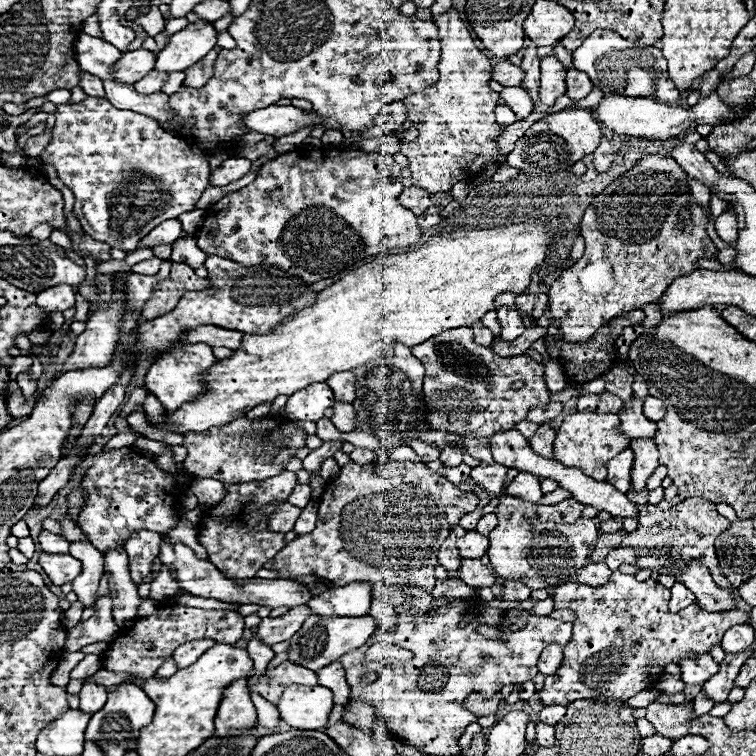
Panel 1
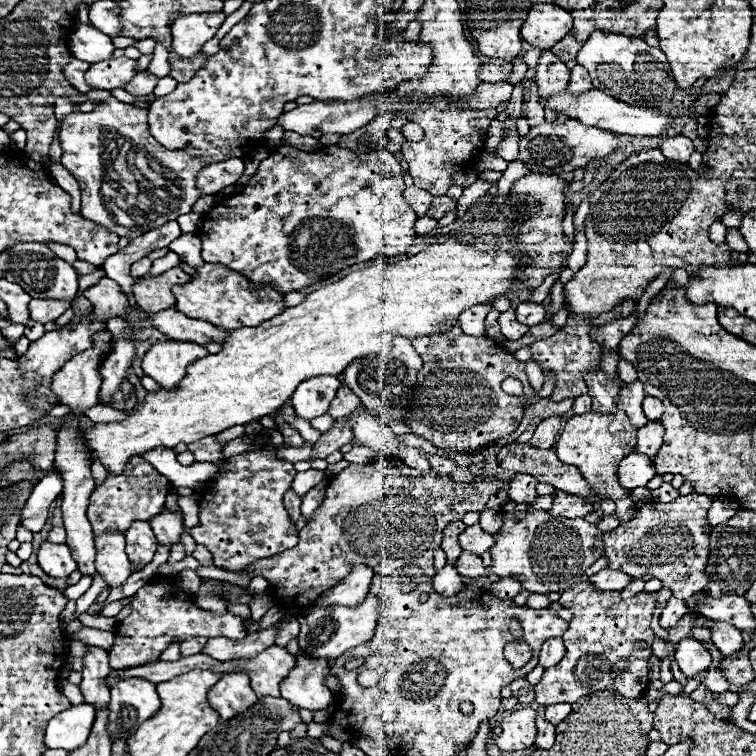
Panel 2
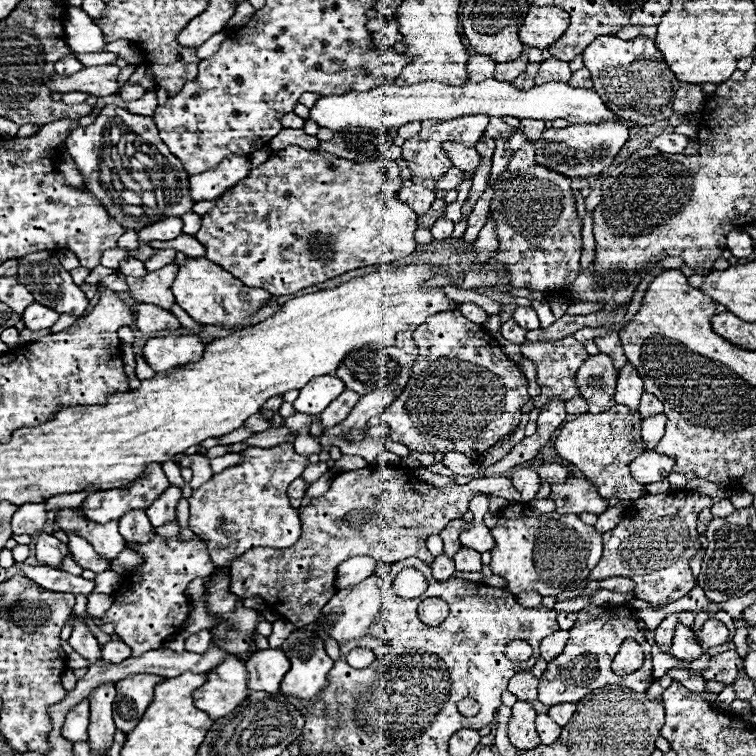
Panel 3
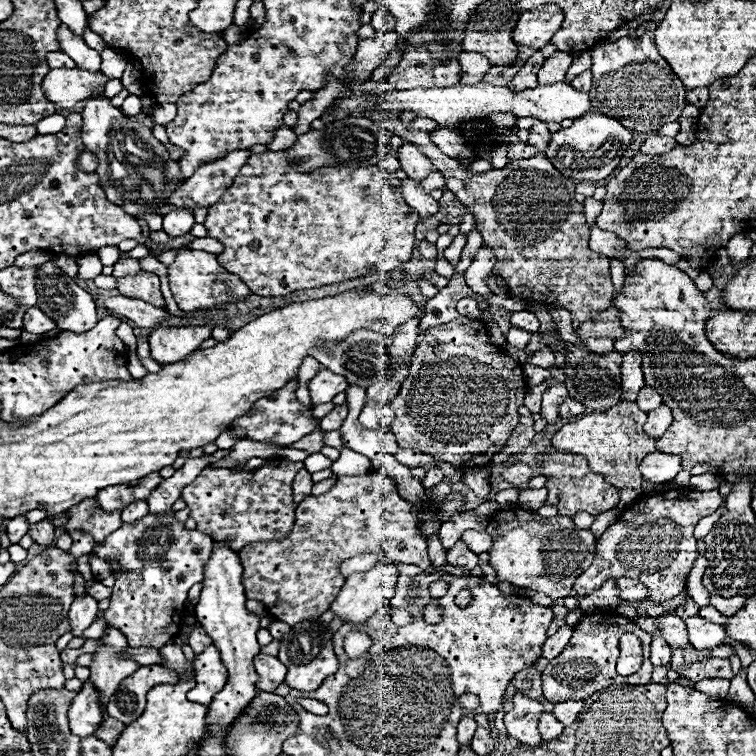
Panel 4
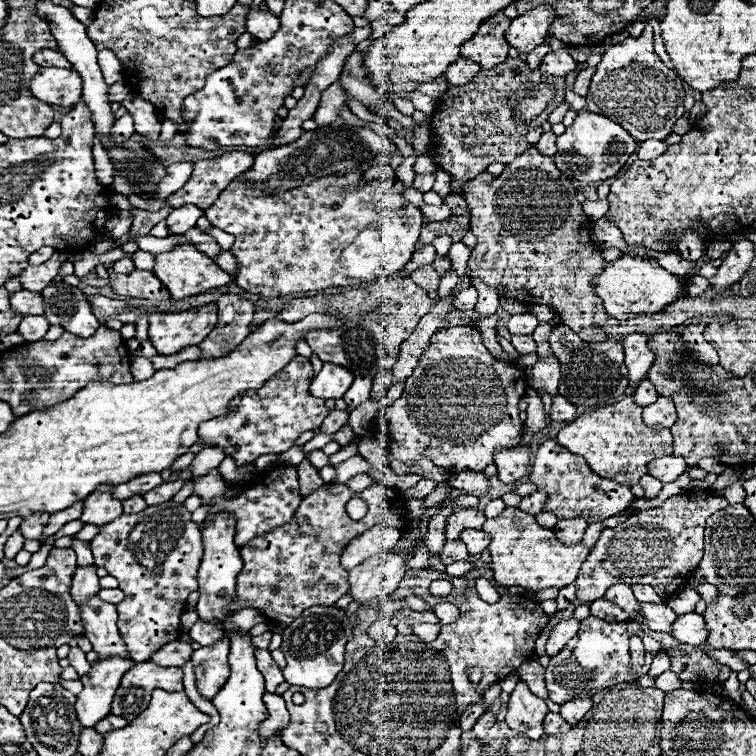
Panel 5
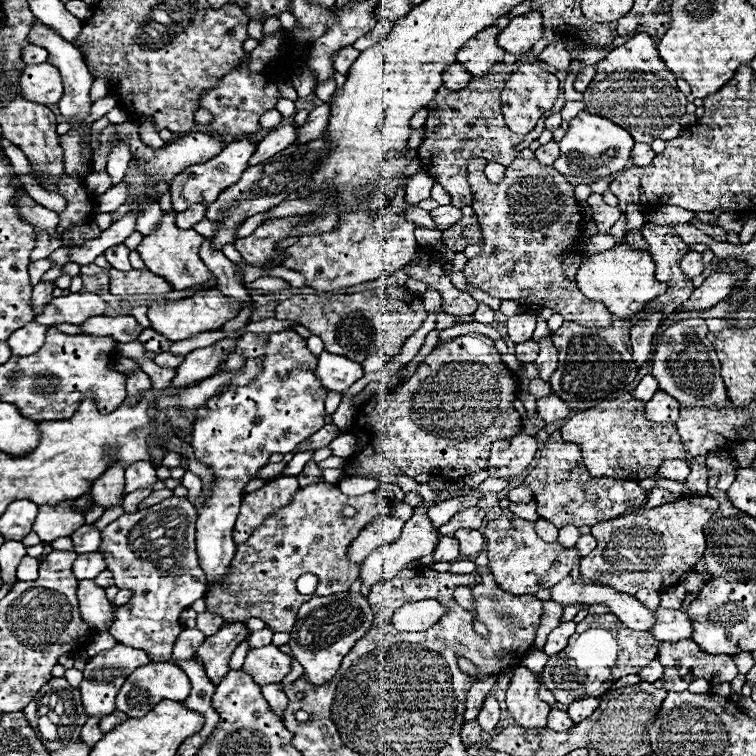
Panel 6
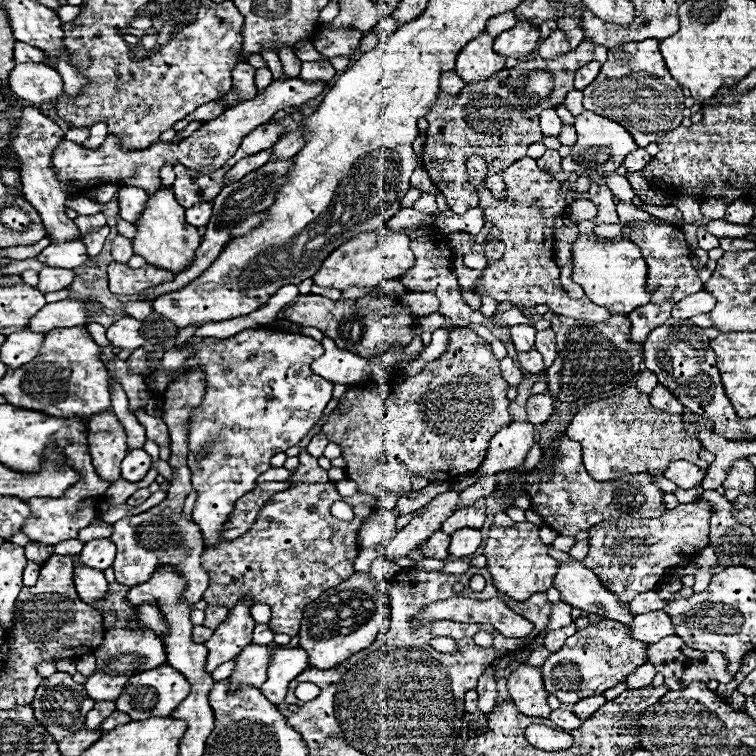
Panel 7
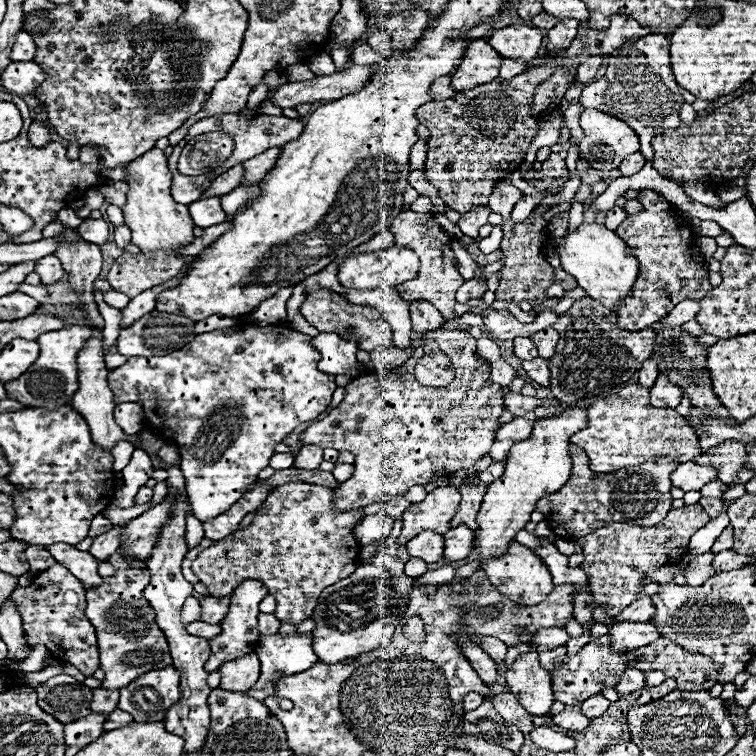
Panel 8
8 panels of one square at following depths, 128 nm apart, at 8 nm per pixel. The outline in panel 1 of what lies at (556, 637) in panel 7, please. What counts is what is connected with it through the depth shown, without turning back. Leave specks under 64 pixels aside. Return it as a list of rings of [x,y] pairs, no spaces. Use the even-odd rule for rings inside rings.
[[[550,644],[542,650],[540,654],[540,660],[538,660],[538,668],[540,668],[540,674],[556,674],[556,670],[560,668],[562,664],[562,646],[556,646],[556,644]]]

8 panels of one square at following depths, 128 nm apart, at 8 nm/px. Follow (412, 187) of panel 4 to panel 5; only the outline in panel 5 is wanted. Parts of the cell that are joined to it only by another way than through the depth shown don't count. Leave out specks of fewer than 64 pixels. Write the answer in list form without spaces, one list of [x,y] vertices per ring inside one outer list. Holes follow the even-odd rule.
[[[411,155],[395,170],[396,178],[402,180],[405,187],[411,187],[416,173],[413,170],[413,164],[416,160],[416,155]],[[424,204],[420,210],[422,210],[422,214],[428,218],[428,222],[444,222],[444,220],[448,220],[448,216],[452,214],[446,204],[440,204],[440,206]]]

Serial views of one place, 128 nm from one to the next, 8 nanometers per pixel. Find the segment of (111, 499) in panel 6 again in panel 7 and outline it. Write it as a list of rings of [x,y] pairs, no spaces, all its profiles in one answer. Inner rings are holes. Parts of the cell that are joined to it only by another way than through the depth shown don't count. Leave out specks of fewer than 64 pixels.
[[[114,412],[88,416],[88,444],[92,464],[98,476],[106,482],[116,482],[120,478],[120,462],[128,454],[126,434]]]

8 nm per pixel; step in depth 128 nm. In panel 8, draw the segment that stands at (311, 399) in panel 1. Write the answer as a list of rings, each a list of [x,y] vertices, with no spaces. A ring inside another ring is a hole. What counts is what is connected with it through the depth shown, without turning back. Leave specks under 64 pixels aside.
[[[320,332],[318,336],[312,338],[312,344],[322,354],[322,360],[318,362],[320,372],[334,374],[334,376],[344,374],[344,376],[352,376],[352,378],[362,374],[362,372],[358,372],[358,360],[356,360],[358,346],[356,346],[356,342],[344,342],[336,334]]]

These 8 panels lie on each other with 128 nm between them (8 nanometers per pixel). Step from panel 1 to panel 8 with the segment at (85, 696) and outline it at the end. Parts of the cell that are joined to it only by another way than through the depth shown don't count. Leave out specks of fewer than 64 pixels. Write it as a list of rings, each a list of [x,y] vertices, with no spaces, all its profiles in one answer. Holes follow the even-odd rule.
[[[114,526],[110,532],[94,538],[92,548],[88,550],[96,562],[106,562],[120,548],[120,526]]]

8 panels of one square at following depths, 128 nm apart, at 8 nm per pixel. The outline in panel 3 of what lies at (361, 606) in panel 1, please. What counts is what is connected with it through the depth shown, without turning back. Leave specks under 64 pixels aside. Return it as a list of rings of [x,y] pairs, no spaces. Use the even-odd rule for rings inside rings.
[[[356,556],[340,564],[338,574],[336,574],[336,588],[346,590],[350,586],[358,586],[362,580],[370,578],[376,570],[376,560],[368,556]]]

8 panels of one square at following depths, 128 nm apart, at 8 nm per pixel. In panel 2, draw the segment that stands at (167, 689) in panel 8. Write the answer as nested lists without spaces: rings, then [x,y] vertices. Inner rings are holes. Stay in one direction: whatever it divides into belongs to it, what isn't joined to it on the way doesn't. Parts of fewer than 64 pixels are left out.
[[[126,678],[112,688],[112,700],[108,704],[106,730],[110,740],[128,740],[136,728],[152,718],[160,708],[156,684],[144,678]]]

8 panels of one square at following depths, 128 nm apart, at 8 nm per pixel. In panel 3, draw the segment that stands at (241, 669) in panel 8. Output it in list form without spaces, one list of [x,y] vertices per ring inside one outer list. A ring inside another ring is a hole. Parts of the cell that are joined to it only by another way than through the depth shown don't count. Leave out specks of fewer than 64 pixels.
[[[280,648],[256,650],[244,664],[248,670],[248,688],[268,694],[280,692],[280,682],[290,670],[290,662]]]

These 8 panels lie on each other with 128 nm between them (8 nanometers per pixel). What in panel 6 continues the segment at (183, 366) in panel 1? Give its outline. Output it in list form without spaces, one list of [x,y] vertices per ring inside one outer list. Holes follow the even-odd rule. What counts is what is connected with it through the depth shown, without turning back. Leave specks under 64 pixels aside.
[[[206,290],[206,292],[198,292],[196,296],[186,298],[186,300],[152,304],[148,310],[148,320],[150,320],[150,328],[154,332],[162,334],[170,342],[180,342],[180,340],[194,338],[200,332],[218,330],[228,318],[232,318],[232,314],[236,314],[236,310],[240,310],[238,302],[232,302],[232,298],[224,298],[220,294],[220,290]]]

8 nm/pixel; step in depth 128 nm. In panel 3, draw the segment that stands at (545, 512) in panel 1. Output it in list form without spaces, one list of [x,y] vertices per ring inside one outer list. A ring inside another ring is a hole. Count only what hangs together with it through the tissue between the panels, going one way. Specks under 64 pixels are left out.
[[[570,478],[564,486],[554,486],[550,498],[556,502],[558,514],[602,514],[608,508],[608,500],[596,494],[596,488],[586,478]]]

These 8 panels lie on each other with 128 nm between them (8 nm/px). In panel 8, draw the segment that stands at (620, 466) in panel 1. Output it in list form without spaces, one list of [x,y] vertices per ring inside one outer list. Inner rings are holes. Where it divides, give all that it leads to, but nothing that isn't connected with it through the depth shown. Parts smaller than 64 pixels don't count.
[[[682,462],[676,466],[676,470],[672,472],[672,484],[682,488],[684,492],[690,490],[700,490],[704,484],[716,480],[716,470],[712,470],[710,466],[700,466],[696,462]]]

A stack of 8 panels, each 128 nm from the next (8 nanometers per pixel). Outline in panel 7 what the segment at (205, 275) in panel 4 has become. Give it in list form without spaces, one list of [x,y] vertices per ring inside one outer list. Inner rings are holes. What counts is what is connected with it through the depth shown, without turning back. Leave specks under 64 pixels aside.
[[[160,188],[156,194],[150,194],[146,210],[142,212],[136,226],[138,226],[138,232],[132,240],[134,254],[142,256],[150,266],[170,270],[172,274],[178,274],[192,264],[194,254],[202,242],[196,226],[188,226],[184,222],[184,208],[176,202],[172,190],[166,190],[166,188]]]

